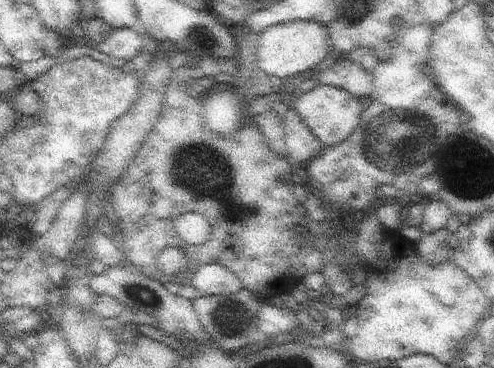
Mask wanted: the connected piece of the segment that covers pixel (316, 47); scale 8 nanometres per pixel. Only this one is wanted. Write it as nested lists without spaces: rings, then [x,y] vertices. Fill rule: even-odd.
[[[311,20],[286,21],[269,26],[261,32],[257,46],[258,66],[266,73],[283,79],[312,71],[335,50],[330,40],[329,28]]]

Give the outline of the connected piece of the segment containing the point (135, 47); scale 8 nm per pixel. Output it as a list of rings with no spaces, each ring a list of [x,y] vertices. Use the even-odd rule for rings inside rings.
[[[135,28],[114,29],[105,41],[96,43],[95,48],[116,58],[130,60],[136,54],[142,52],[145,45],[146,35],[135,30]]]

